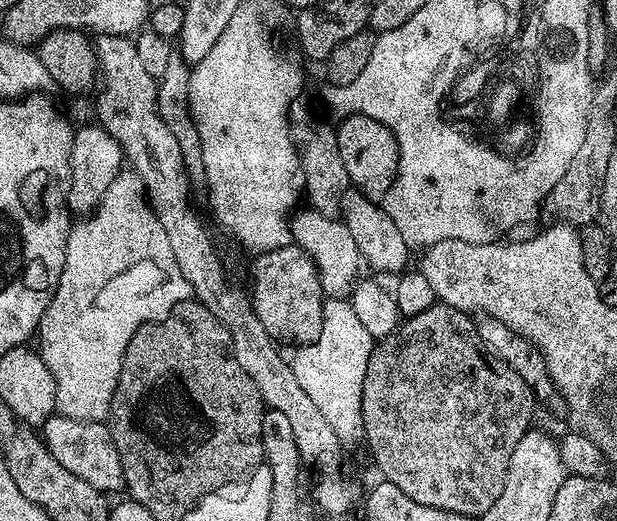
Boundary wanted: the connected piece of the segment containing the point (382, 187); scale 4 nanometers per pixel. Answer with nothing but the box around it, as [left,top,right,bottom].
[335,113,398,202]

